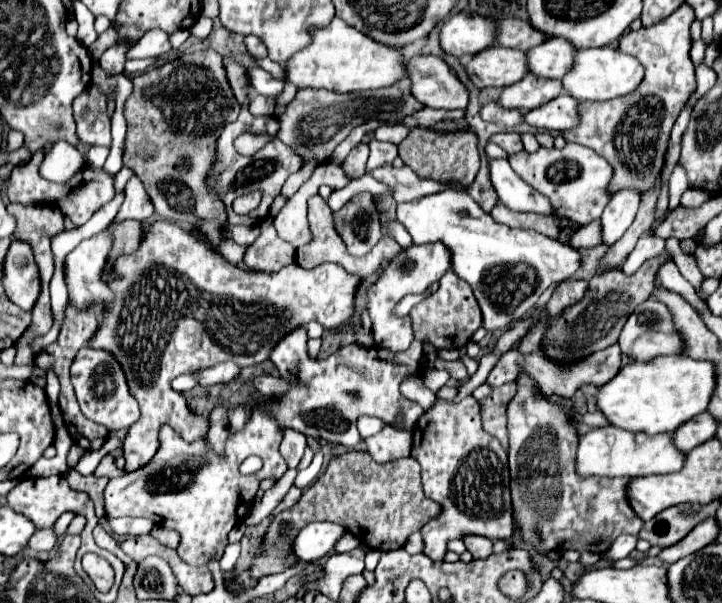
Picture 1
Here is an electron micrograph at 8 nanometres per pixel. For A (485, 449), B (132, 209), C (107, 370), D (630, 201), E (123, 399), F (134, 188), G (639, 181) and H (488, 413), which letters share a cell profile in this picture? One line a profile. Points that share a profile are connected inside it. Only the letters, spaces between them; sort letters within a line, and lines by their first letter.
A
B F
C E
D
G
H

